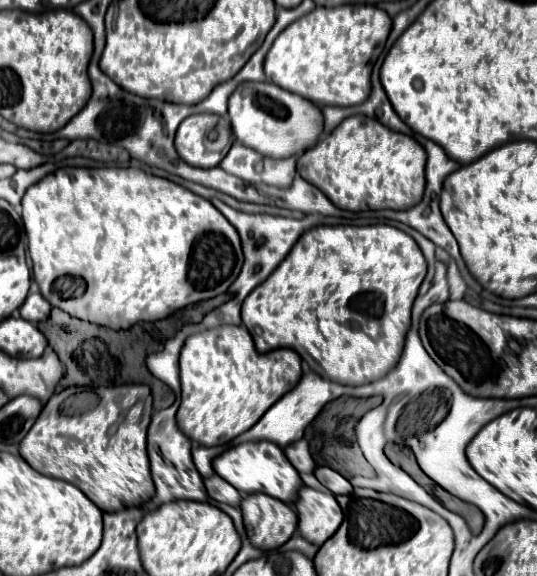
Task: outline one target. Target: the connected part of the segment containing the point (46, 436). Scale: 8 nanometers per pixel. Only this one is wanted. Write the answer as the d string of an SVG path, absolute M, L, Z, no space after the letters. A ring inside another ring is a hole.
M146 385L98 387L98 405L80 415L60 415L60 405L66 397L81 387L69 387L50 397L36 425L20 443L20 455L42 475L64 479L78 485L102 511L116 507L138 507L154 495L150 463L146 455L146 429L152 415L152 395Z

